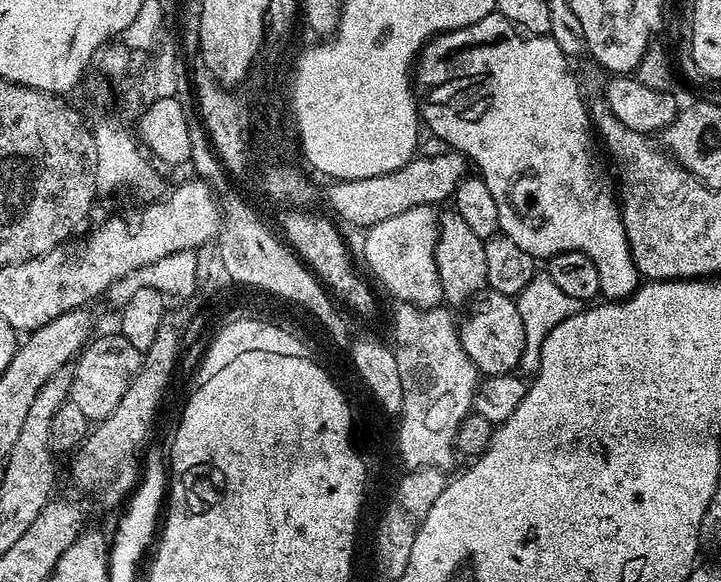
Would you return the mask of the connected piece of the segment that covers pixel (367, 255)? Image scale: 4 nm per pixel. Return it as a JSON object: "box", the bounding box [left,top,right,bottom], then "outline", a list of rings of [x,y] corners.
{"box":[362,207,444,308],"outline":[[[411,207],[403,214],[376,223],[365,231],[362,252],[369,270],[377,280],[401,303],[419,308],[439,307],[444,291],[438,278],[434,258],[437,229],[426,222],[427,208]]]}

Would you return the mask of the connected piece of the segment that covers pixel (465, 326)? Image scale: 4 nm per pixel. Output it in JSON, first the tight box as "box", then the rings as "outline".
{"box":[458,290,524,377],"outline":[[[488,290],[471,305],[471,308],[472,313],[469,314],[468,320],[461,319],[458,329],[462,350],[466,352],[470,362],[474,362],[477,373],[481,377],[507,376],[515,373],[520,366],[524,345],[522,317],[518,314],[515,299]]]}

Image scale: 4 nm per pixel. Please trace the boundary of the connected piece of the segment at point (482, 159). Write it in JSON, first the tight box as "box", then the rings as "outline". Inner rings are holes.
{"box":[414,11,642,301],"outline":[[[494,11],[470,26],[433,36],[421,48],[414,65],[414,95],[427,131],[429,128],[438,139],[448,143],[449,149],[462,153],[486,182],[498,206],[503,235],[518,242],[533,258],[547,258],[560,252],[586,254],[598,266],[601,293],[609,301],[626,300],[640,287],[642,277],[630,254],[613,181],[610,176],[608,181],[596,157],[597,145],[590,135],[589,105],[586,100],[584,104],[580,84],[568,64],[570,57],[562,54],[552,36],[521,34],[516,25]]]}

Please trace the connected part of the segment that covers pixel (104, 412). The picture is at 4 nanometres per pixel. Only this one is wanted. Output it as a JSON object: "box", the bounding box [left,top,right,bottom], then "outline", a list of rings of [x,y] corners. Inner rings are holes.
{"box":[70,336,142,422],"outline":[[[98,336],[89,339],[84,345],[75,357],[74,367],[71,369],[73,372],[70,372],[70,402],[78,406],[82,414],[86,414],[89,422],[99,422],[114,414],[114,406],[122,402],[122,394],[126,394],[142,359],[141,352],[134,350],[134,346],[130,346],[124,336]]]}

